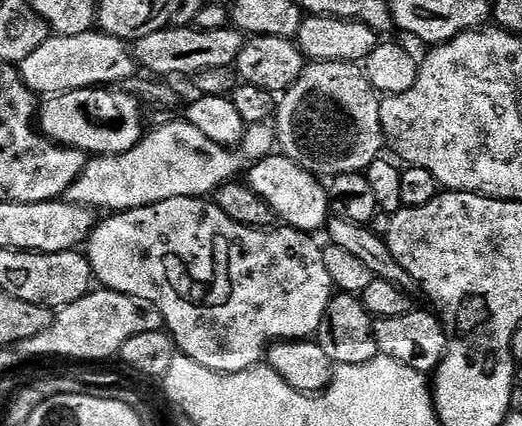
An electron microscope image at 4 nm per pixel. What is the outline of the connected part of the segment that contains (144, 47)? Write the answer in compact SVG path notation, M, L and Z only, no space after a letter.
M171 25L161 31L148 33L137 40L135 44L134 52L139 64L145 70L147 67L154 74L154 77L162 77L158 75L198 75L201 71L218 71L221 67L233 68L237 64L242 47L248 40L247 36L233 25L214 29L201 29L195 25L189 25L189 27L178 26Z

